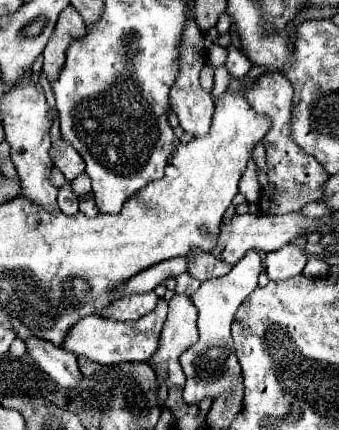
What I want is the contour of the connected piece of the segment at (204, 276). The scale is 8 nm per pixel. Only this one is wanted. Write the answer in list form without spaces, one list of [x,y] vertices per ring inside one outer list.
[[[193,252],[193,256],[187,256],[187,260],[189,260],[189,274],[195,276],[199,282],[205,282],[215,276],[223,276],[231,270],[229,264],[213,258],[211,254],[201,256],[201,252]]]

